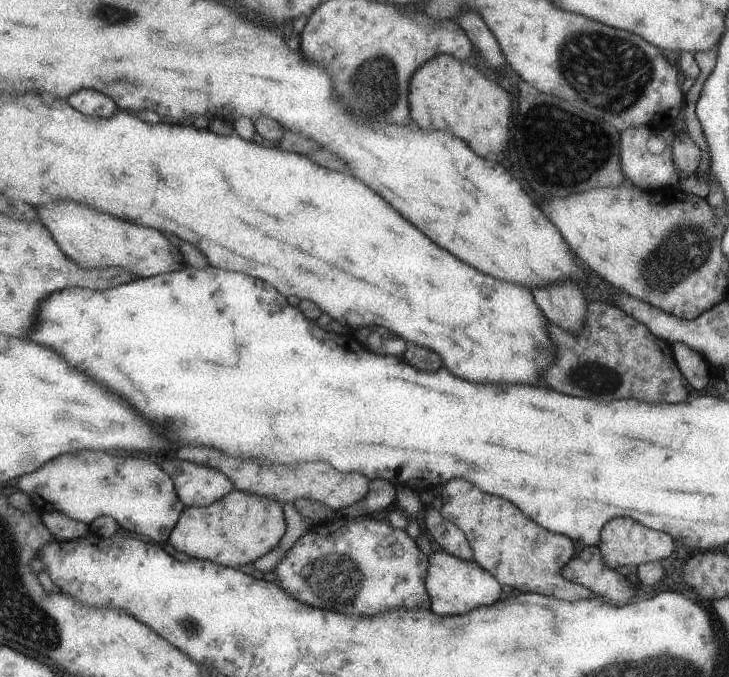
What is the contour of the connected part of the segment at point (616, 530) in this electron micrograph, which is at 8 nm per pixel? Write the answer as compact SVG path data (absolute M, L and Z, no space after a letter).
M613 518L602 526L597 547L601 551L603 562L611 569L626 564L637 566L641 563L667 559L667 556L673 552L671 537L667 533L647 528L630 518Z

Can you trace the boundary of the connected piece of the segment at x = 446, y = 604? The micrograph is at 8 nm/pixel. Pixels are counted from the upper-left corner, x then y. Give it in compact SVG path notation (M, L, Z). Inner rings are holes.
M442 549L431 552L429 558L429 570L426 578L427 594L430 595L430 610L439 616L453 616L465 614L473 608L493 604L501 598L501 583L495 580L487 570L455 555L447 554Z

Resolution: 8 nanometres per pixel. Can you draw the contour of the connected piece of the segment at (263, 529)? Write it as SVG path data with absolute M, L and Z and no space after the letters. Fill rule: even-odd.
M233 488L209 506L184 508L166 542L193 558L239 568L275 548L285 528L279 502Z

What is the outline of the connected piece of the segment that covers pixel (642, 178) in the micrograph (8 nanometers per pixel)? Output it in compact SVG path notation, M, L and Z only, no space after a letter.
M667 122L667 128L661 130L661 140L659 141L663 147L661 156L656 152L655 154L649 154L647 150L647 140L651 138L651 128L645 126L629 127L621 132L622 137L619 140L619 158L621 158L623 166L623 176L626 180L629 180L633 186L637 186L639 190L662 190L677 188L678 181L680 180L678 171L675 170L673 154L671 149L671 132L669 132L669 122Z

